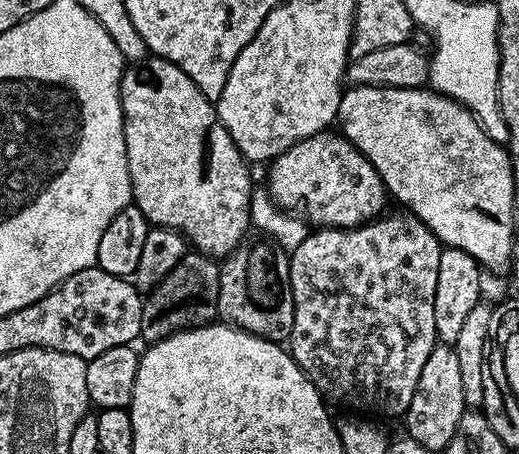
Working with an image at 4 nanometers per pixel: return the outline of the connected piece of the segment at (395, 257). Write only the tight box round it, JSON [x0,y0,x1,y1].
[289,208,444,418]

